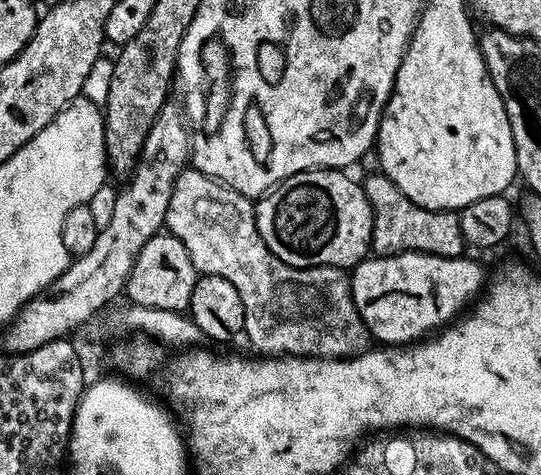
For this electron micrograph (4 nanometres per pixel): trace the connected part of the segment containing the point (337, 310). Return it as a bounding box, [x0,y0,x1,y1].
[164,166,369,360]

